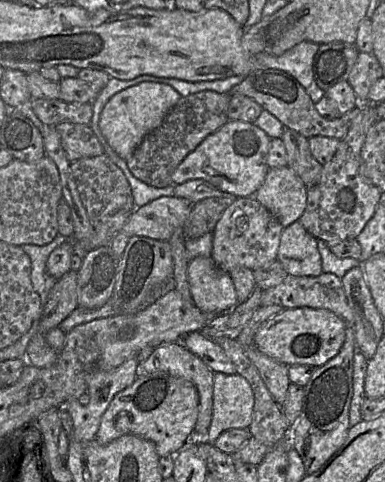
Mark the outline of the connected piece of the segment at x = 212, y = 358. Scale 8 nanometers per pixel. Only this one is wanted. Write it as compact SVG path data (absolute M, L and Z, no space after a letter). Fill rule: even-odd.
M200 331L190 332L182 337L185 347L198 356L213 372L236 374L236 369L223 349Z

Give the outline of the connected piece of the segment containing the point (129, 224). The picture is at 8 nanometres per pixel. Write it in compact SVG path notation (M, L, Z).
M163 196L136 207L122 227L128 237L144 236L168 241L172 233L183 227L192 203L176 196Z

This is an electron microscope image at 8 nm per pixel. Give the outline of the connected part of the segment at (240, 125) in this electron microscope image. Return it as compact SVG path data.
M229 120L187 154L174 170L172 183L177 185L192 179L203 179L236 197L253 195L263 184L269 170L267 156L270 141L265 131L254 123Z

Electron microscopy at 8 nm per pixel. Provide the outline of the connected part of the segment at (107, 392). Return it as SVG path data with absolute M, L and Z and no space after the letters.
M131 356L117 368L110 371L92 370L86 374L87 390L78 399L69 399L63 403L64 408L71 415L73 420L73 438L80 442L87 442L95 439L99 429L102 415L108 408L114 396L130 386L136 379L136 367L138 361Z

